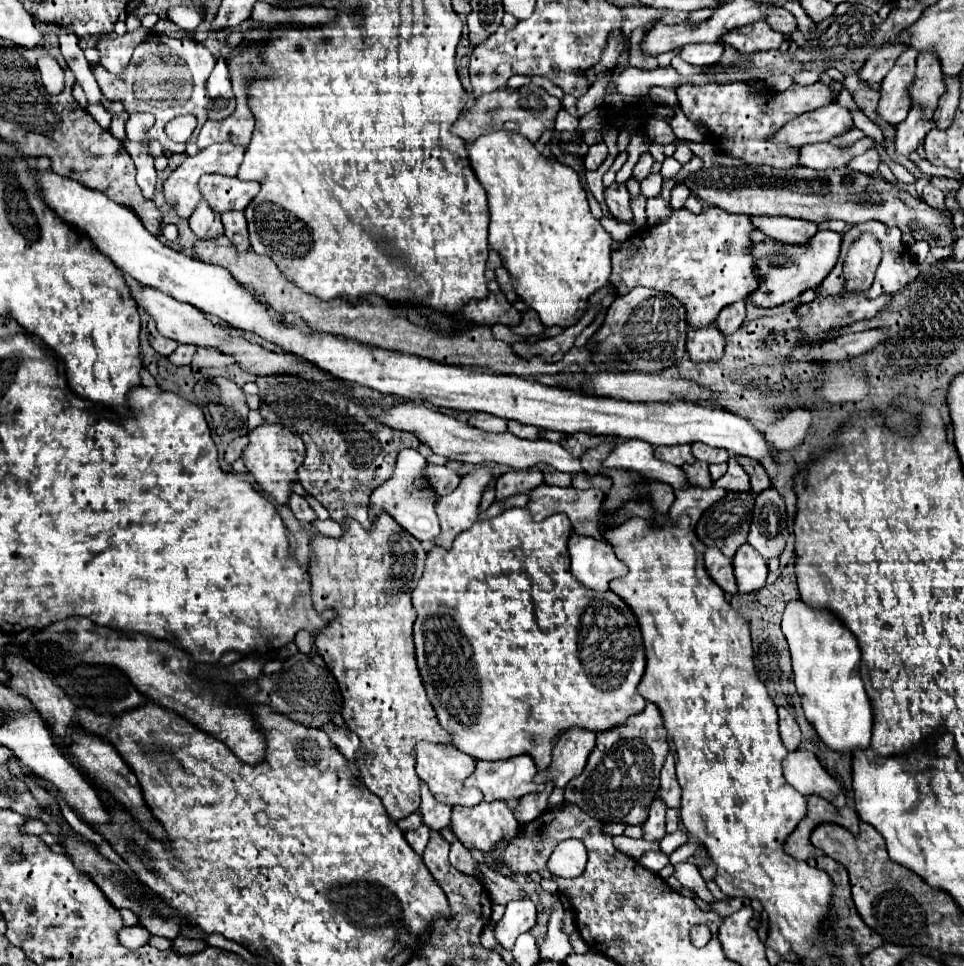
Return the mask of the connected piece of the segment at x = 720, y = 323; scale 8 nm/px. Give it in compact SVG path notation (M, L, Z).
M740 300L740 302L734 302L732 306L726 306L726 308L718 314L716 326L718 326L718 330L720 330L722 334L732 334L732 332L736 332L736 330L742 326L744 318L746 318L744 300Z

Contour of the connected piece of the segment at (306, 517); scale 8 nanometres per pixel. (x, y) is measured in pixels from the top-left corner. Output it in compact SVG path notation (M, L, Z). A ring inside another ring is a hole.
M292 494L292 496L290 496L288 506L292 508L294 516L296 516L298 520L302 520L302 522L312 522L312 520L316 518L314 510L312 510L312 508L308 506L308 502L306 502L302 496L298 496L298 494Z

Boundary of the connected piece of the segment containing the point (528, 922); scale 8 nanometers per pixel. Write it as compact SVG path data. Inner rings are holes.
M524 896L520 900L508 902L502 920L494 928L496 940L504 948L512 950L516 938L522 932L528 932L532 926L536 926L536 916L538 916L538 910L536 910L536 904L532 902L532 898Z

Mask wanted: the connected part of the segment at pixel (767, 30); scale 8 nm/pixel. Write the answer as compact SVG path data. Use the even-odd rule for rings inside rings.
M756 22L748 26L740 26L724 34L722 42L734 46L740 54L756 54L766 50L776 50L784 42L784 36L768 26L768 22Z

